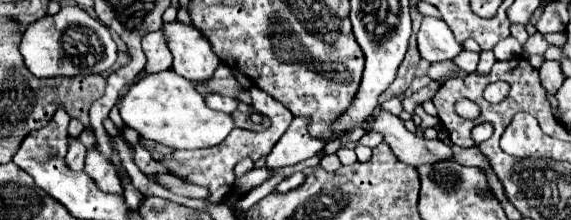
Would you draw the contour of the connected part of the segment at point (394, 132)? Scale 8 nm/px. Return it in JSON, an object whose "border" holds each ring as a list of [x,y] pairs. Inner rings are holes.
{"border":[[[375,109],[373,117],[363,121],[363,125],[359,127],[367,133],[369,131],[381,133],[383,141],[391,147],[397,159],[407,165],[417,167],[423,163],[435,163],[453,157],[451,147],[445,145],[441,139],[417,137],[417,133],[411,133],[397,115],[383,109]]]}

